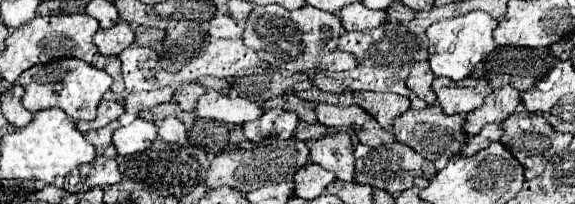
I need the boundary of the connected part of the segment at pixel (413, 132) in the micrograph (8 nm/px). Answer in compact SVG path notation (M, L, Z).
M433 104L423 110L407 110L397 116L393 120L393 136L397 142L413 148L427 160L451 158L459 154L459 146L463 146L463 142L467 140L467 134L463 134L463 122L463 116L447 116L443 114L443 110L439 110L437 104Z

